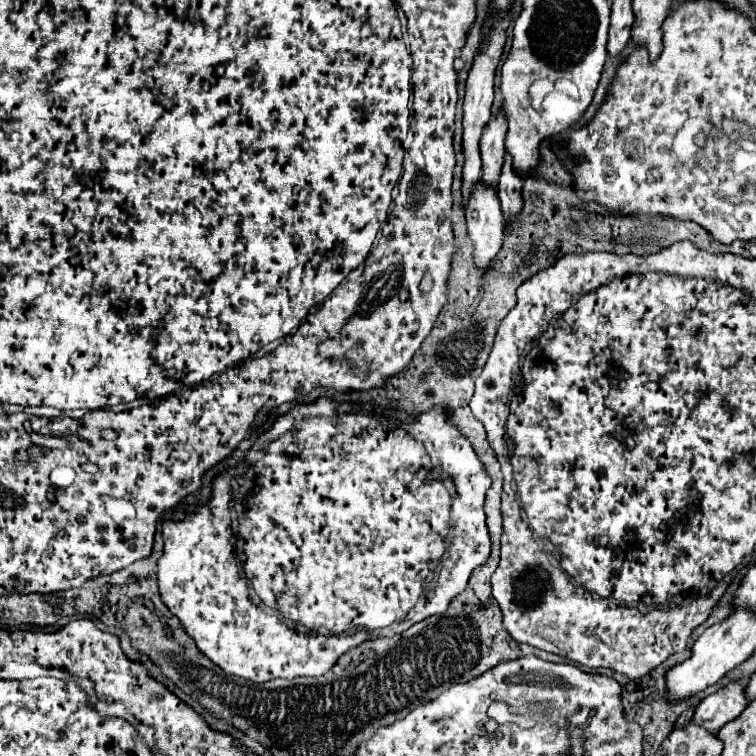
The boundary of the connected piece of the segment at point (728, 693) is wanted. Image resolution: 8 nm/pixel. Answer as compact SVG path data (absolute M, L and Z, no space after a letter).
M732 681L724 689L706 695L700 705L696 707L694 721L704 725L708 731L720 731L728 721L738 717L748 705L746 699L746 683Z

